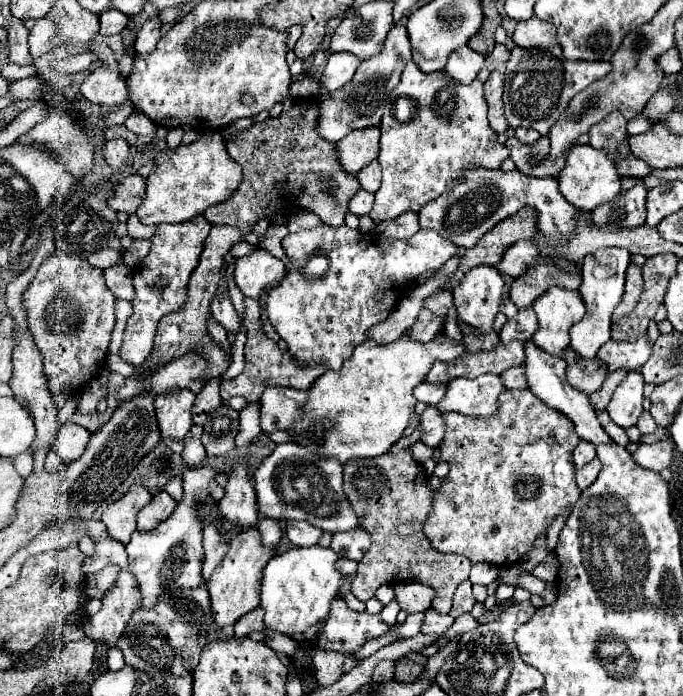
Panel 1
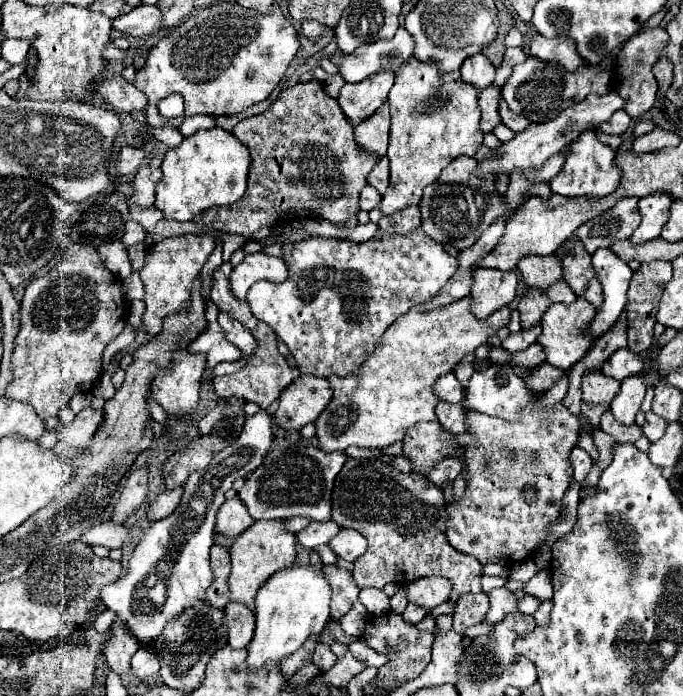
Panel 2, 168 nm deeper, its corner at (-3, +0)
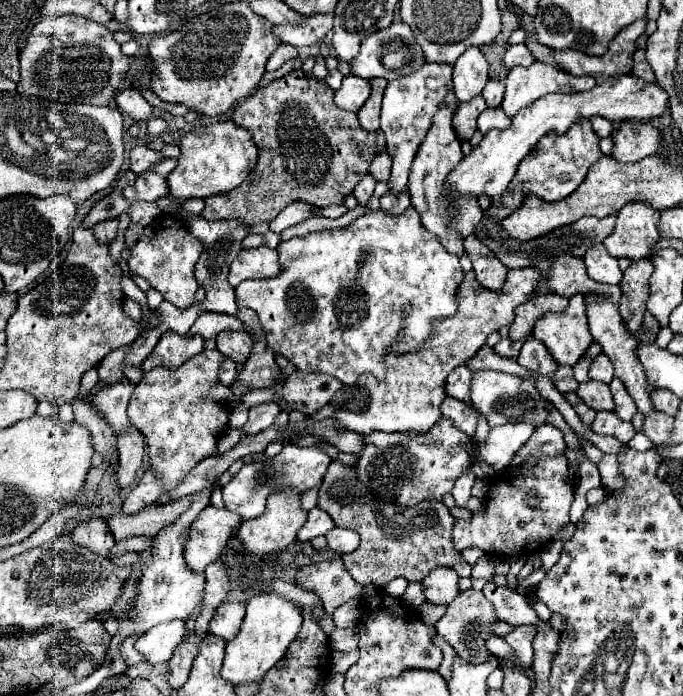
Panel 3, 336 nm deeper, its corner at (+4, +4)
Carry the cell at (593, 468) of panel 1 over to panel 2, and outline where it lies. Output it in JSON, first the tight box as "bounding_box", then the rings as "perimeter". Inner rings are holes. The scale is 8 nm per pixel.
{"bounding_box":[594,429,616,471],"perimeter":[[[598,429],[598,433],[594,435],[594,445],[596,445],[598,453],[600,453],[600,457],[598,457],[598,461],[596,461],[596,467],[598,467],[600,471],[604,471],[604,469],[610,465],[610,461],[612,461],[612,447],[616,445],[616,441],[614,441],[610,435],[604,435],[604,433]]]}

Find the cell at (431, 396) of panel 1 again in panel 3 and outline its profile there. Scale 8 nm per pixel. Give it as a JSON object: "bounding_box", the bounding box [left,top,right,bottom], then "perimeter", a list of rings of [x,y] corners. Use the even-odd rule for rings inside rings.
{"bounding_box":[447,365,475,401],"perimeter":[[[459,365],[457,369],[451,371],[451,375],[447,377],[447,395],[467,401],[471,399],[471,381],[473,381],[475,371],[471,371],[467,365]]]}

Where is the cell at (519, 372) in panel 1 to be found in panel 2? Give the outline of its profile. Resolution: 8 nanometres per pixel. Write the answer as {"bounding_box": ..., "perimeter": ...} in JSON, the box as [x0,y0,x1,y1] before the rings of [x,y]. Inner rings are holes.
{"bounding_box":[524,363,562,393],"perimeter":[[[544,363],[538,369],[530,369],[528,375],[524,377],[524,383],[528,389],[542,393],[542,391],[548,391],[560,377],[562,377],[562,369]]]}

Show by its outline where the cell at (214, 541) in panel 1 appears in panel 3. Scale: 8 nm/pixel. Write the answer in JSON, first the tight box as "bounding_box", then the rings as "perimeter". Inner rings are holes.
{"bounding_box":[195,561,229,633],"perimeter":[[[215,561],[207,565],[205,569],[205,601],[203,601],[203,613],[195,619],[195,631],[207,633],[207,623],[213,617],[219,603],[225,599],[229,591],[229,577],[227,567],[221,561]]]}

